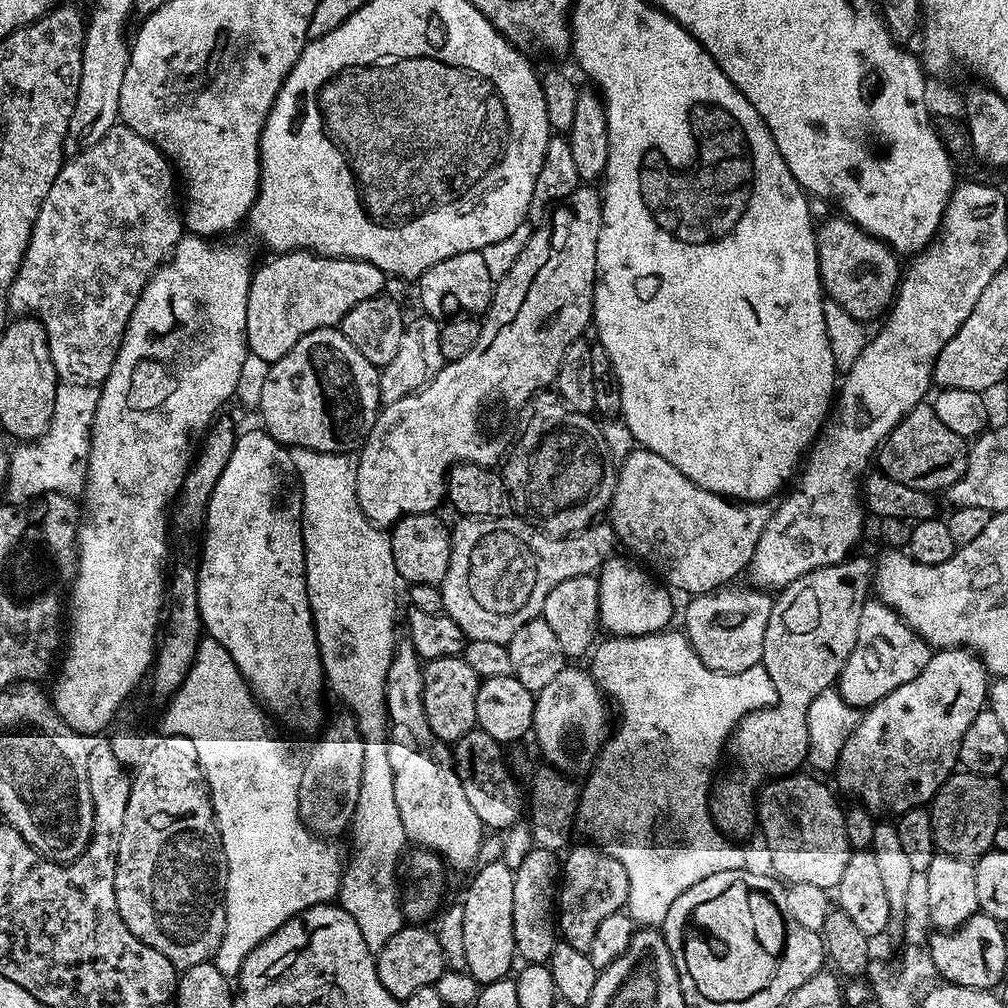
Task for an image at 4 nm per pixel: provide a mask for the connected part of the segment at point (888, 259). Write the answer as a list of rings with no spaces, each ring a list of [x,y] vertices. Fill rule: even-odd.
[[[840,214],[821,228],[819,225],[815,233],[820,283],[825,297],[838,302],[846,314],[861,322],[869,322],[880,311],[883,313],[891,305],[902,279],[902,264],[900,268],[897,253]]]

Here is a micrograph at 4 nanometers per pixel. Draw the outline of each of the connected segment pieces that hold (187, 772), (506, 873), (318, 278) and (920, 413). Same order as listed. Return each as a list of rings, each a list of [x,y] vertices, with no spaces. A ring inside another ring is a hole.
[[[160,734],[157,737],[149,748],[147,745],[139,761],[140,769],[132,776],[122,839],[118,842],[114,898],[130,934],[158,950],[158,954],[166,954],[176,969],[183,970],[211,961],[220,948],[226,930],[224,847],[194,742],[185,736]]]
[[[500,858],[483,864],[471,873],[468,893],[462,897],[462,922],[466,925],[466,970],[481,986],[507,977],[512,972],[512,960],[517,959],[513,923],[514,870]]]
[[[281,252],[273,255],[252,274],[250,294],[246,298],[246,338],[249,353],[264,359],[269,366],[276,363],[306,334],[323,328],[334,328],[358,302],[384,292],[386,274],[365,260],[347,260],[333,256],[317,256],[315,252]]]
[[[925,402],[918,405],[895,430],[890,433],[882,445],[882,457],[884,456],[883,471],[895,480],[903,480],[914,490],[943,493],[962,474],[966,474],[970,444],[967,439],[947,426],[942,426],[938,414],[934,414],[931,403]]]

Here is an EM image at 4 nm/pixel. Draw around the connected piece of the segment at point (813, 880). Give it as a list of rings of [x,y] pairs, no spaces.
[[[801,770],[790,776],[769,780],[758,792],[756,815],[758,828],[768,843],[771,871],[788,884],[806,882],[810,886],[835,889],[846,870],[854,849],[848,844],[845,809],[836,801],[837,793],[827,788],[815,775]]]

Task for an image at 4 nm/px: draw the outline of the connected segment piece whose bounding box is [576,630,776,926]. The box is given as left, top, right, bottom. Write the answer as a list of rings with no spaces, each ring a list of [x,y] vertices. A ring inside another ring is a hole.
[[[672,631],[655,632],[649,636],[608,636],[595,645],[594,651],[590,656],[590,661],[592,660],[590,671],[596,680],[596,685],[600,687],[605,697],[610,698],[615,707],[616,704],[620,707],[620,725],[617,728],[615,725],[608,743],[600,751],[600,758],[596,761],[595,768],[592,769],[587,779],[583,781],[576,819],[579,831],[584,831],[588,835],[585,837],[591,843],[595,844],[597,848],[600,848],[606,854],[610,854],[610,858],[618,858],[618,862],[622,862],[622,866],[626,866],[626,878],[630,878],[626,911],[640,926],[663,925],[666,914],[670,911],[670,905],[674,902],[674,898],[678,898],[678,894],[690,890],[690,886],[702,882],[702,878],[710,878],[710,874],[722,874],[726,870],[738,870],[749,863],[747,854],[736,845],[739,843],[735,839],[725,836],[712,820],[710,785],[717,775],[716,763],[719,762],[720,755],[722,757],[725,755],[728,737],[735,730],[738,721],[746,714],[757,712],[763,708],[770,708],[776,702],[776,687],[770,678],[770,674],[765,670],[763,663],[750,666],[750,670],[742,670],[738,674],[715,672],[706,667],[702,662],[702,658],[698,658],[698,654],[694,654],[688,637],[683,631]]]

